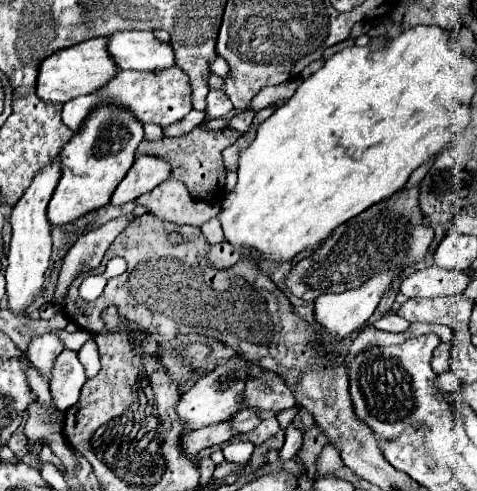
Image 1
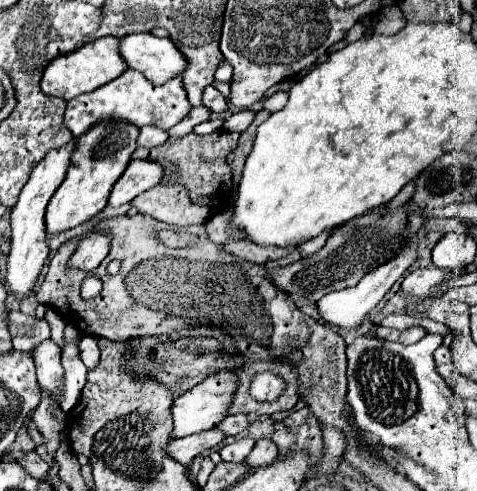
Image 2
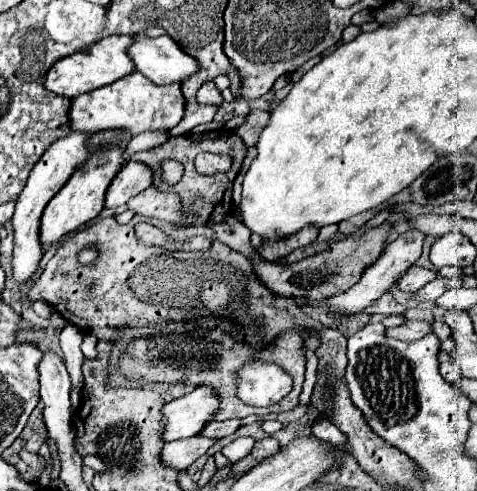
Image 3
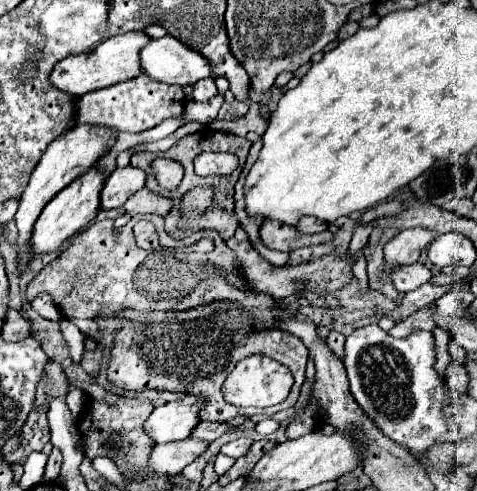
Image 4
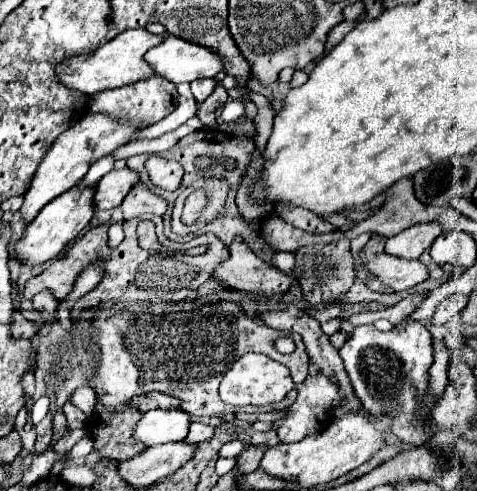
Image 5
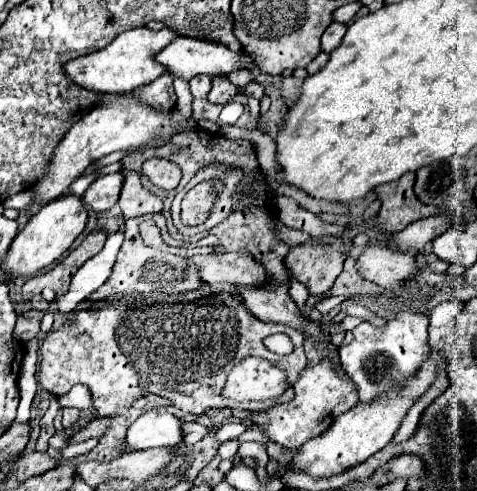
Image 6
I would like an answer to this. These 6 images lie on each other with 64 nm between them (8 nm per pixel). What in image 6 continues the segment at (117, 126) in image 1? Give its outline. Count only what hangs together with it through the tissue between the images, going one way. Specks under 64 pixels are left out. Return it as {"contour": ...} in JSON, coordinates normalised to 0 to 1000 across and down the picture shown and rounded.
{"contour":[[[134,395],[117,407],[109,407],[105,415],[88,420],[84,432],[67,436],[55,464],[42,468],[38,481],[25,489],[17,513],[4,530],[8,558],[17,562],[17,570],[34,570],[42,562],[71,562],[71,558],[96,550],[105,538],[113,538],[151,501],[151,493],[164,485],[164,477],[176,468],[180,444],[184,444],[184,428],[176,424],[176,415],[164,399]]]}

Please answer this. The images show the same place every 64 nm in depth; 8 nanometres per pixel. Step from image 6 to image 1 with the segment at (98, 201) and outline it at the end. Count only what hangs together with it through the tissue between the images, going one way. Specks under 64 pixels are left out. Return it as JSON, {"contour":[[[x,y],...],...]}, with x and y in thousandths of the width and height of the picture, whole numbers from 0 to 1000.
{"contour":[[[289,318],[268,354],[260,358],[260,367],[239,387],[231,415],[252,420],[277,411],[289,399],[306,395],[310,387],[323,387],[344,367],[352,367],[352,358],[356,358],[356,338],[340,322]]]}

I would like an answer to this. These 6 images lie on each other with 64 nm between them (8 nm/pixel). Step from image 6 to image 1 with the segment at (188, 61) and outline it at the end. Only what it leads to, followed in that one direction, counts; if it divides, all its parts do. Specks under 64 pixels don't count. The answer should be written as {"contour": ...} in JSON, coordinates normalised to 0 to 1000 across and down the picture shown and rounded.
{"contour":[[[243,65],[226,73],[226,102],[252,143],[335,147],[369,134],[356,86],[335,86],[319,65]]]}

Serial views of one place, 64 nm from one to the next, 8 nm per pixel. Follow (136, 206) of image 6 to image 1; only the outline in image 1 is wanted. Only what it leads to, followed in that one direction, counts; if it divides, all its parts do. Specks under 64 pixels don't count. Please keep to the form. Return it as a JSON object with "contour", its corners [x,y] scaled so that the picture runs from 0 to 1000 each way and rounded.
{"contour":[[[348,367],[310,395],[298,395],[294,403],[285,403],[285,415],[306,420],[314,436],[348,452],[365,452],[377,460],[423,460],[457,436],[457,415],[407,411],[394,395],[394,383],[365,367]]]}

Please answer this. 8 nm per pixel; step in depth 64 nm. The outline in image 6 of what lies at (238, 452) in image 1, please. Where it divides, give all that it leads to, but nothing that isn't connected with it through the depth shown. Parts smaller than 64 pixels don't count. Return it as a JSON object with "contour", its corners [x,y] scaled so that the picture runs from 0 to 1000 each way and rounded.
{"contour":[[[482,896],[482,900],[470,900],[465,908],[461,908],[461,916],[457,916],[457,925],[461,925],[461,933],[465,937],[482,937],[482,933],[491,933],[495,929],[495,921],[499,921],[499,900],[495,896]]]}

